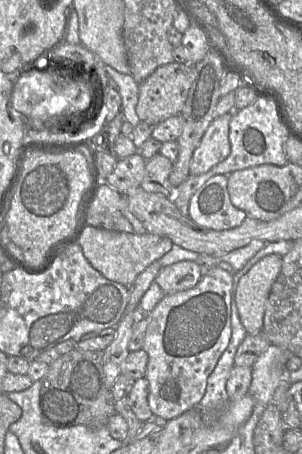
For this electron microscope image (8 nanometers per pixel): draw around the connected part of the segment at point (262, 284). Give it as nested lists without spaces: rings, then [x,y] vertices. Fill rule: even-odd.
[[[278,254],[263,257],[238,282],[235,302],[249,335],[262,332],[266,302],[281,271],[282,258]]]

